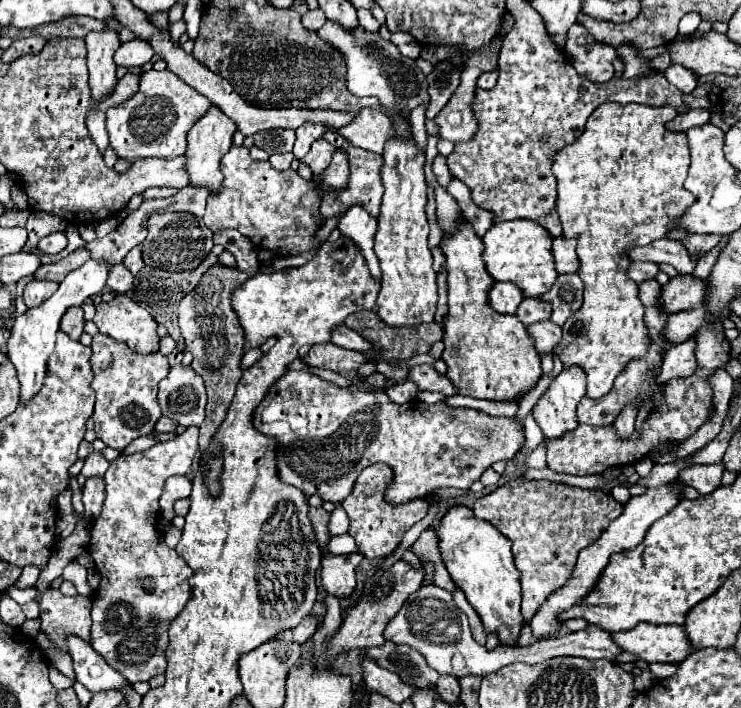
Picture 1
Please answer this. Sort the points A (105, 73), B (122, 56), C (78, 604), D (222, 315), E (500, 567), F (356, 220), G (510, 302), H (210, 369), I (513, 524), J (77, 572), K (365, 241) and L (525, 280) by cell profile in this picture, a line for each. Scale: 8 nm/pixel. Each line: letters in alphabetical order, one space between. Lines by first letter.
A
B
C
D H
E
F K
G
I
J
L

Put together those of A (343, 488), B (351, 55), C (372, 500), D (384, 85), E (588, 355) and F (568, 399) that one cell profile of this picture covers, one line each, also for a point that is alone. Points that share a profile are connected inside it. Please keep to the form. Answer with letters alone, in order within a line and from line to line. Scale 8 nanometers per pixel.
A
B D
C
E
F

